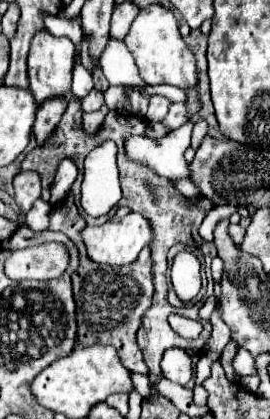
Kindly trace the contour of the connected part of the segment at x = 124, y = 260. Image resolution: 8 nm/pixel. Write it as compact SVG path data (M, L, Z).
M128 213L126 217L122 219L108 219L104 225L98 225L98 227L86 227L82 231L82 237L84 237L84 243L86 243L86 249L88 249L88 257L96 263L104 263L104 265L114 265L114 267L120 267L120 265L128 265L132 263L138 253L150 245L152 241L152 225L150 221L146 221L146 217L142 217L140 213Z

